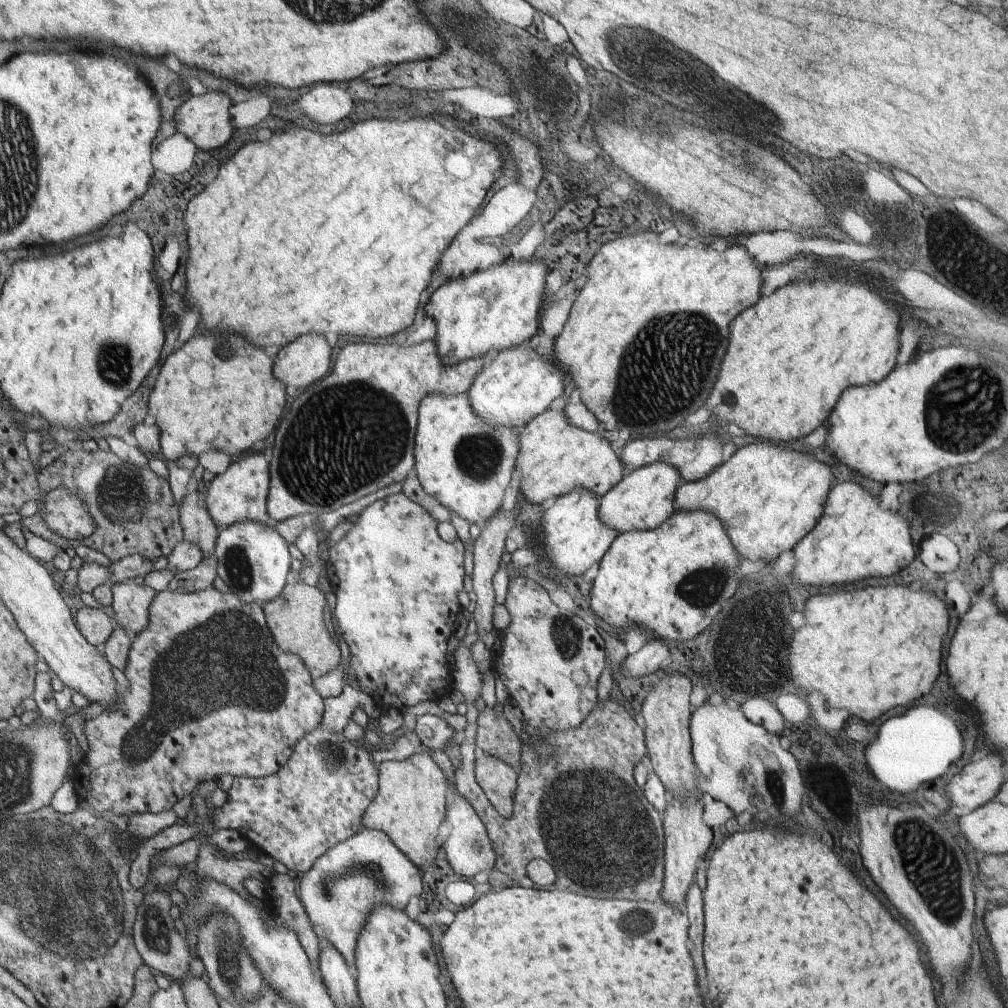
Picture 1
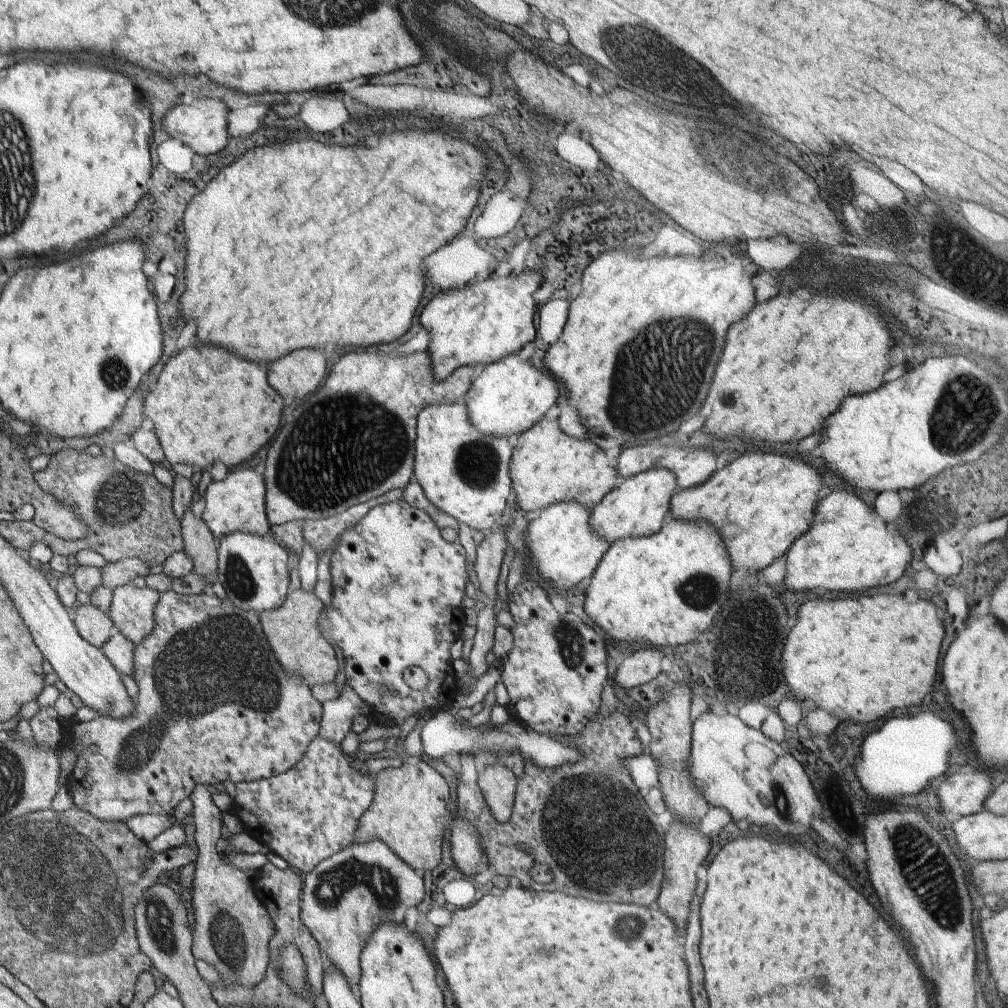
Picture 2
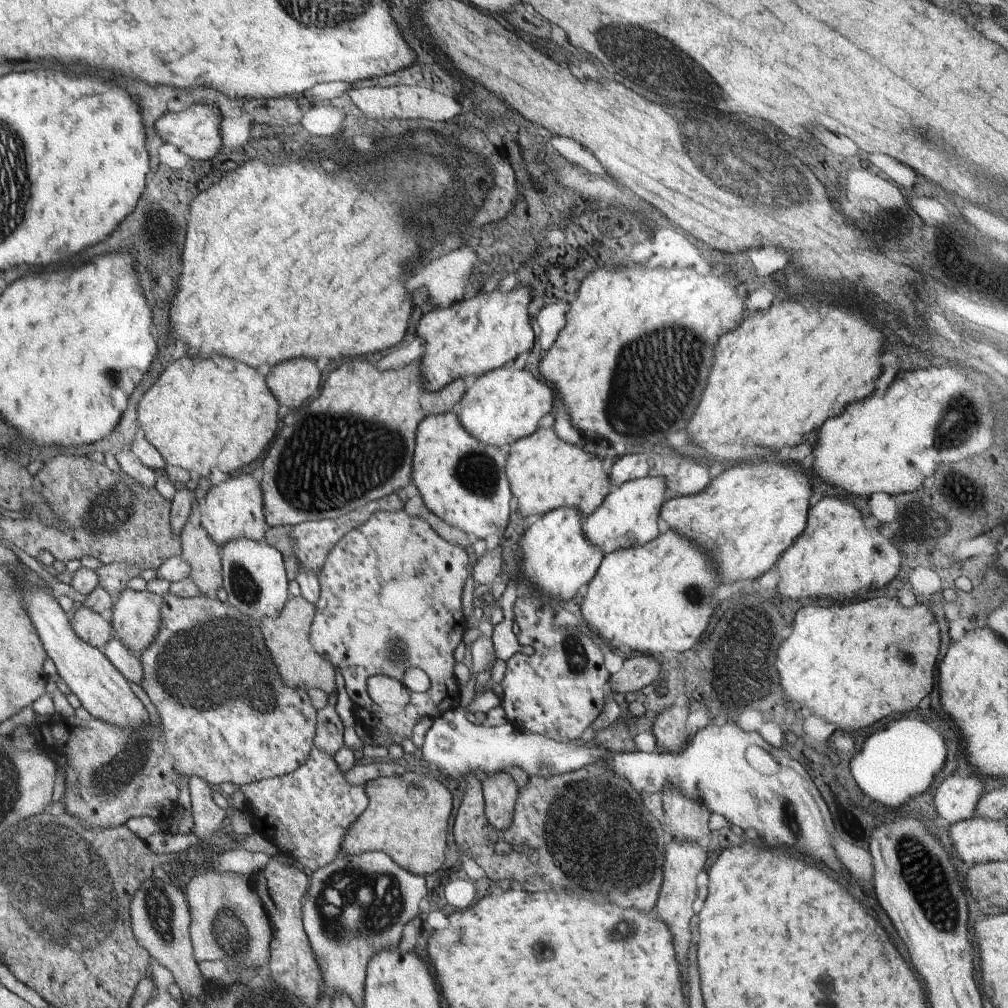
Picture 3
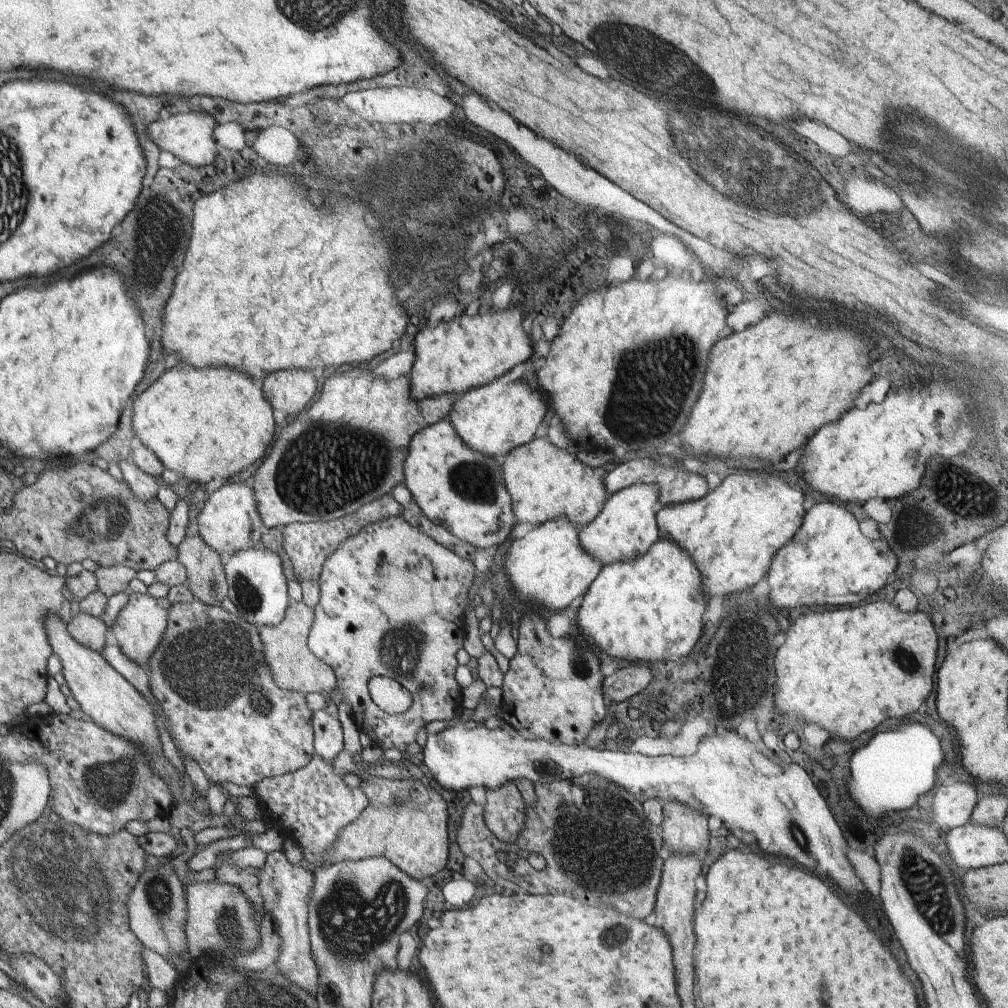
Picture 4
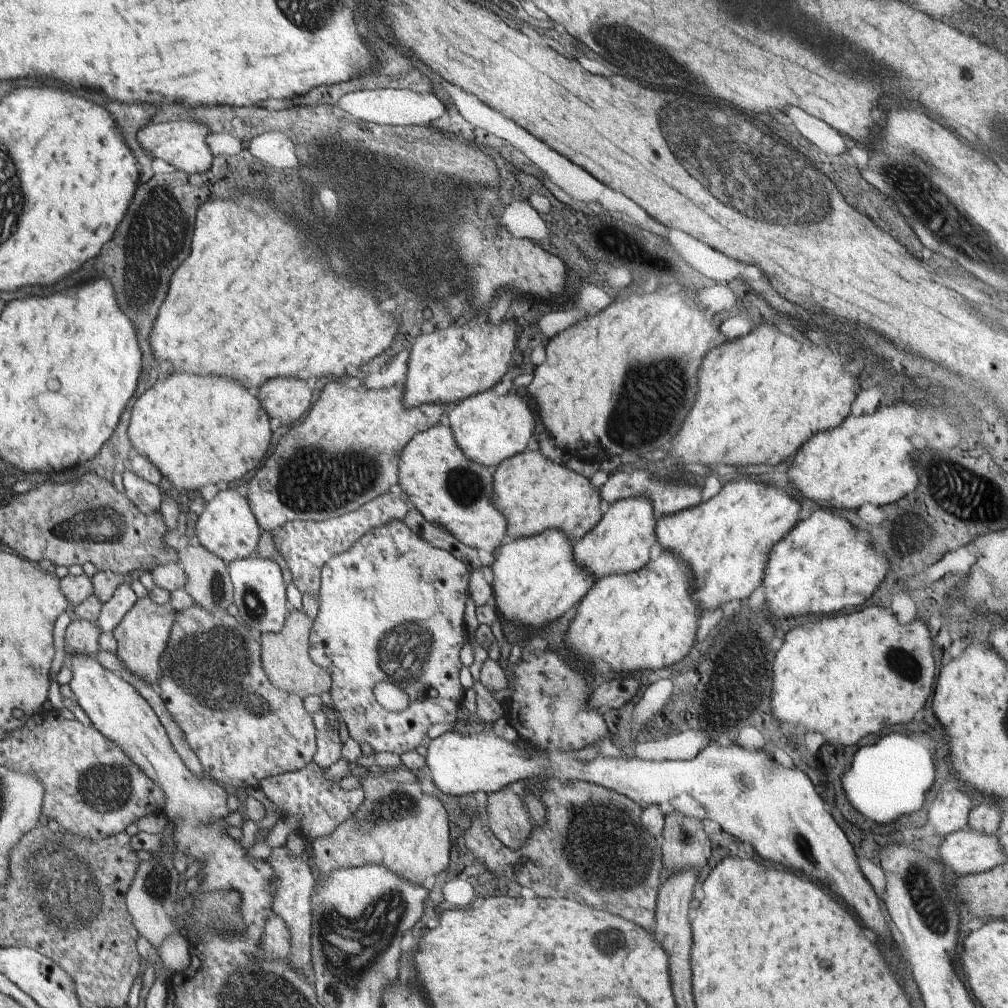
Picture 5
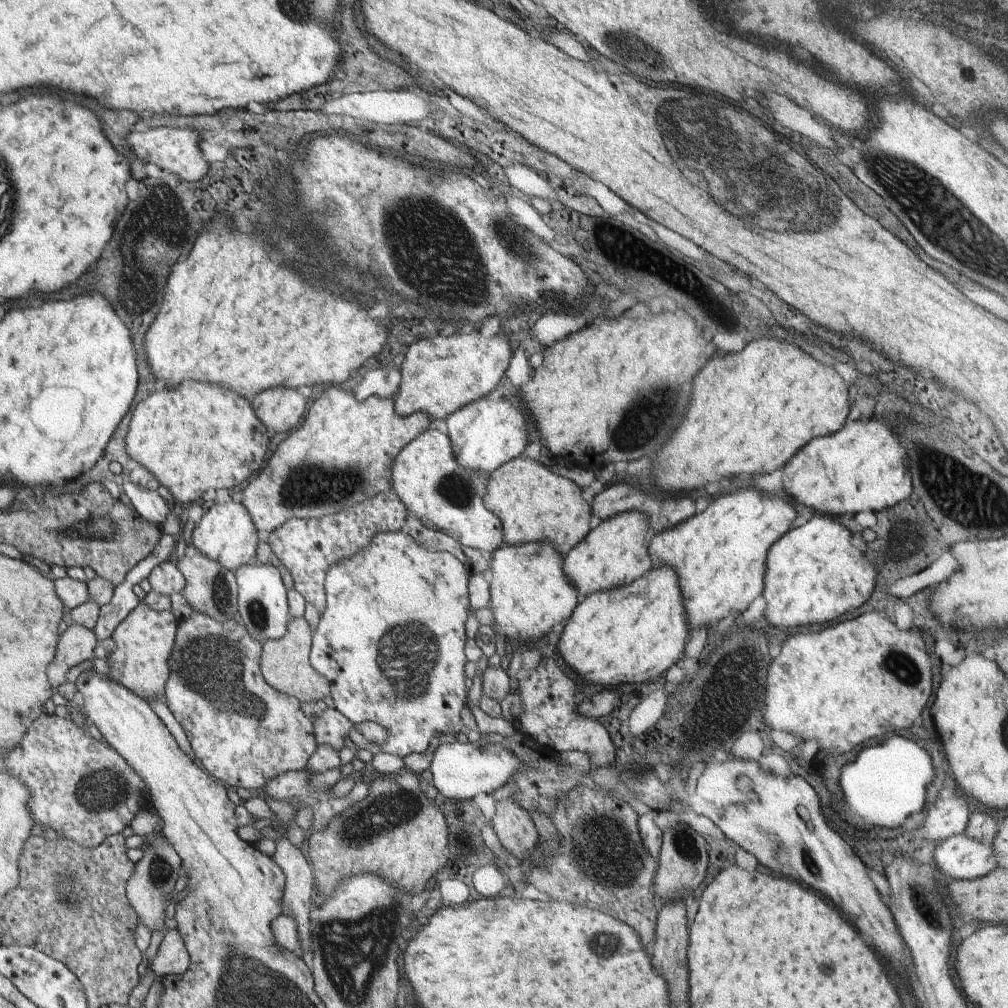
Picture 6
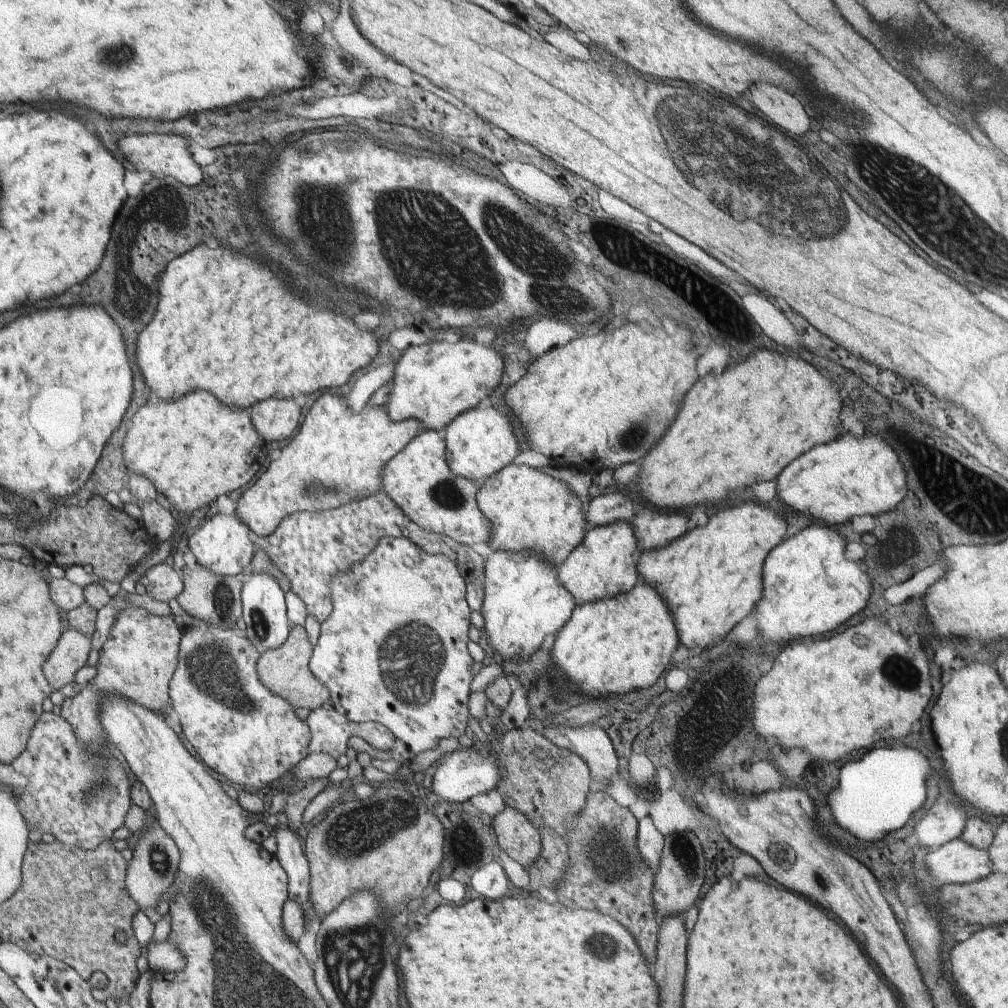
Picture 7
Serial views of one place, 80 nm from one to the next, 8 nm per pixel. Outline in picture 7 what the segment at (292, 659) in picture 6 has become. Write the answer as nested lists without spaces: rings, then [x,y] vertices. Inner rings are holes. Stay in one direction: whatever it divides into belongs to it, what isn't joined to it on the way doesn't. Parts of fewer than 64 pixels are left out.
[[[291,626],[286,642],[276,650],[269,650],[260,655],[257,662],[257,675],[261,683],[272,694],[287,700],[294,709],[314,710],[322,706],[329,697],[327,688],[312,674],[309,660],[313,653],[313,644],[308,638],[305,627]]]

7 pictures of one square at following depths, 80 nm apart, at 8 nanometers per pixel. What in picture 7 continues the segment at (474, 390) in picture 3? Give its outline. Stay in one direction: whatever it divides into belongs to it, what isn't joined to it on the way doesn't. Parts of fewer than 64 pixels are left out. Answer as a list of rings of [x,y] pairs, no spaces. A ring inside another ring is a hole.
[[[492,406],[484,410],[476,408],[464,411],[444,428],[442,437],[446,445],[445,461],[448,468],[456,476],[479,485],[512,463],[520,452],[510,420]]]

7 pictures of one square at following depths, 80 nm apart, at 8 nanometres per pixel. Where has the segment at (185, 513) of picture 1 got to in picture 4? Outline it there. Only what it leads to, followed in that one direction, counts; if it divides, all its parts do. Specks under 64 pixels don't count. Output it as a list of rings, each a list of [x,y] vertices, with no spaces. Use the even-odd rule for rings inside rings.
[[[187,532],[186,538],[178,547],[180,550],[178,560],[188,570],[188,578],[184,585],[192,592],[194,598],[202,601],[205,605],[210,605],[211,607],[221,606],[222,600],[226,600],[226,596],[229,596],[229,582],[226,582],[225,568],[222,568],[218,552],[210,548],[202,540],[202,537],[195,532]]]

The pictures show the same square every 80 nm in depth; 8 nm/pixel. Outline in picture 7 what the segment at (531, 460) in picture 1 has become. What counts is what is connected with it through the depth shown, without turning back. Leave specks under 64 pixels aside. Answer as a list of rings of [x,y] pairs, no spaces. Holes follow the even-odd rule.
[[[510,463],[494,476],[482,482],[476,493],[478,508],[490,521],[491,537],[488,546],[494,551],[510,551],[520,553],[532,551],[537,553],[542,561],[550,567],[561,565],[566,557],[576,548],[588,530],[585,519],[585,502],[572,494],[562,481],[544,474],[540,469],[527,465]]]

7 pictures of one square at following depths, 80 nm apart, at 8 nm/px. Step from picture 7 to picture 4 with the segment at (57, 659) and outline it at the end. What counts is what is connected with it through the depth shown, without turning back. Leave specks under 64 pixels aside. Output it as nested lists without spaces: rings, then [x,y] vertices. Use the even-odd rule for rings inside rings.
[[[81,612],[69,622],[68,630],[74,640],[92,650],[100,653],[105,647],[108,626],[101,617],[93,617]]]

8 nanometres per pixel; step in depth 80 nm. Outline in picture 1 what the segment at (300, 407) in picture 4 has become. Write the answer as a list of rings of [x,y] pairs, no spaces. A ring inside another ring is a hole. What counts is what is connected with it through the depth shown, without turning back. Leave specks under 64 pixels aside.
[[[312,332],[282,347],[273,360],[273,375],[285,386],[304,390],[330,370],[332,351],[324,335]]]

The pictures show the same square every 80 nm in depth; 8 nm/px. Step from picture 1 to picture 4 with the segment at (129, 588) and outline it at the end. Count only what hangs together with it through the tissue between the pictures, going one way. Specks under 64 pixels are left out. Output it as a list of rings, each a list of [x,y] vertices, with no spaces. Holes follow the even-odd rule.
[[[133,593],[129,596],[127,606],[121,610],[121,613],[116,617],[112,630],[118,640],[118,646],[121,651],[137,665],[148,669],[149,660],[161,646],[165,632],[169,626],[169,610],[170,602],[168,599],[152,598],[149,593],[138,594]]]

